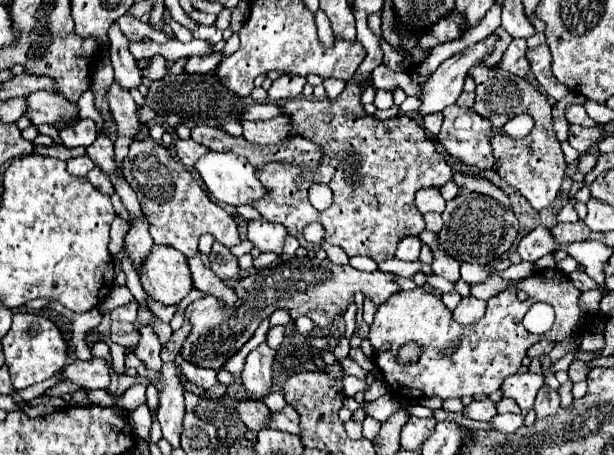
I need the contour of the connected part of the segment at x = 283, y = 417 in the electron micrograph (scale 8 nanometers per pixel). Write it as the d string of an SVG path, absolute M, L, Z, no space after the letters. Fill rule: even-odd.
M285 405L281 411L269 413L267 427L279 429L279 431L287 431L287 433L295 433L295 435L297 435L297 431L299 431L299 419L297 419L297 413L295 413L289 405Z

